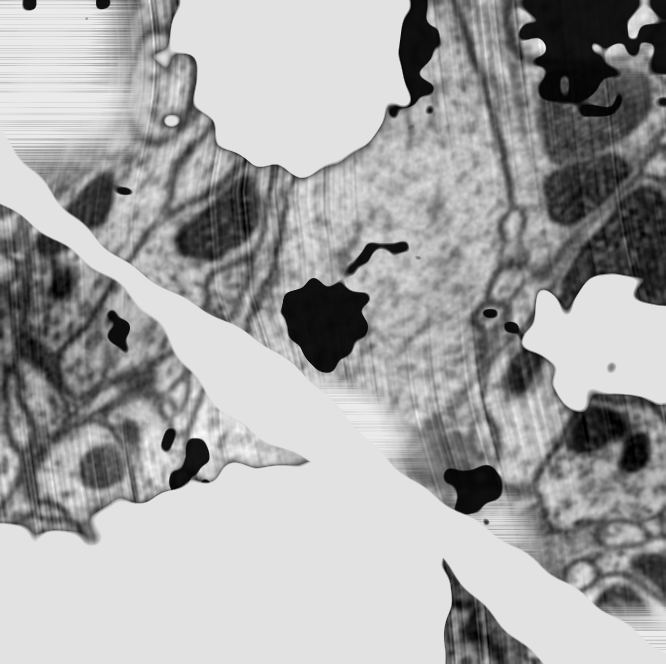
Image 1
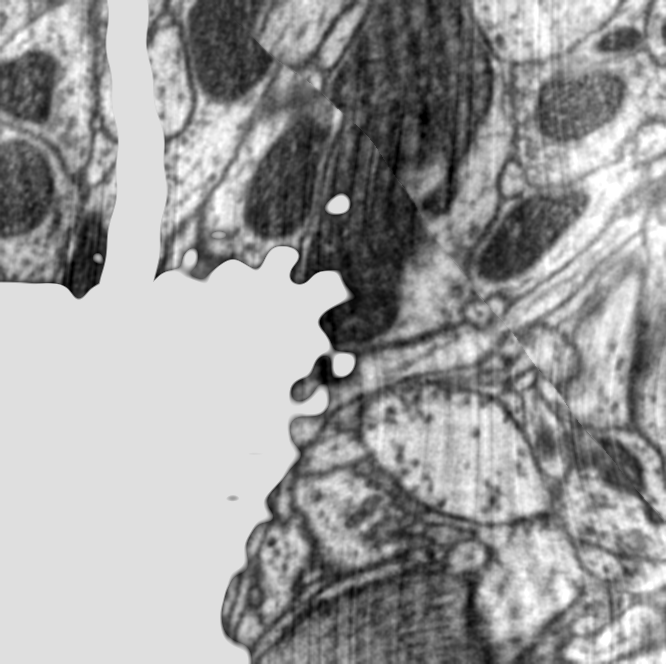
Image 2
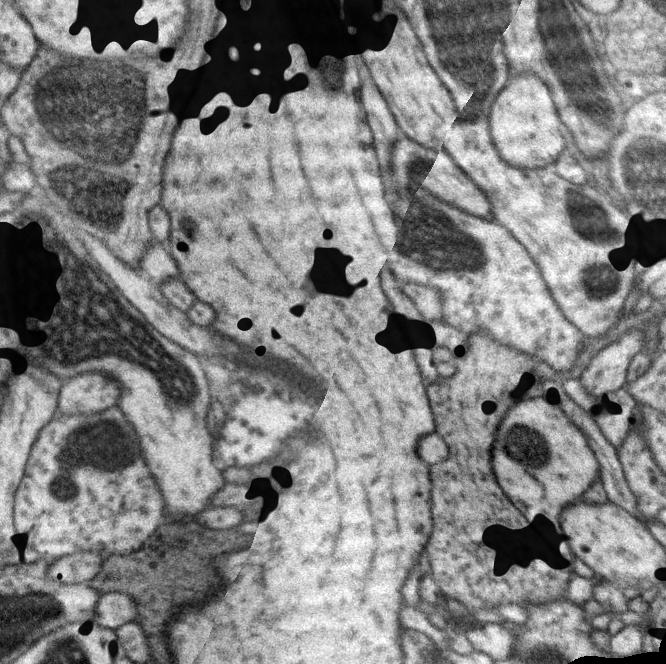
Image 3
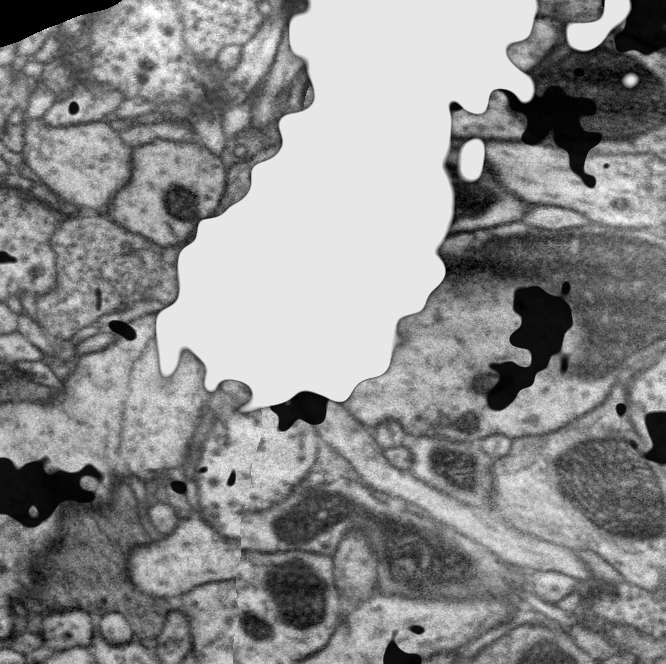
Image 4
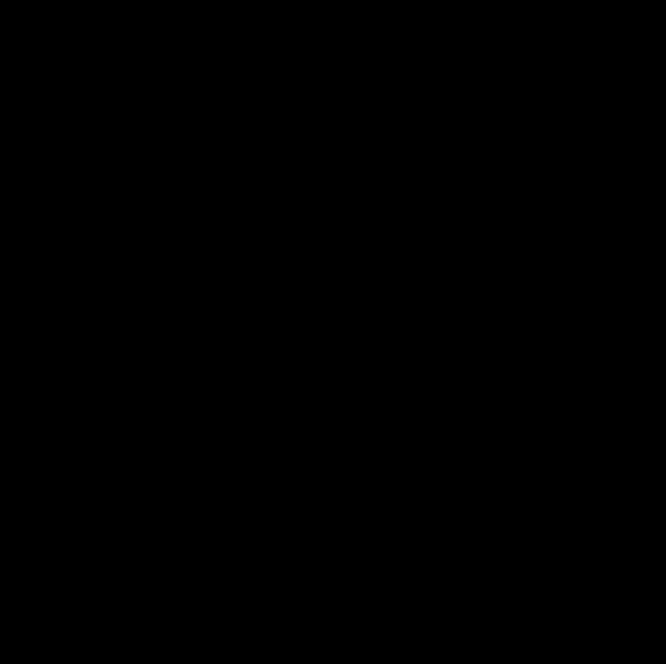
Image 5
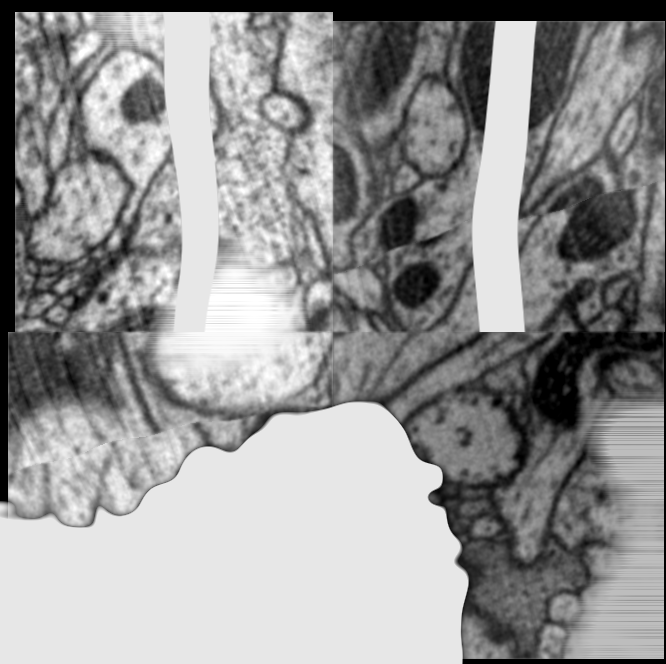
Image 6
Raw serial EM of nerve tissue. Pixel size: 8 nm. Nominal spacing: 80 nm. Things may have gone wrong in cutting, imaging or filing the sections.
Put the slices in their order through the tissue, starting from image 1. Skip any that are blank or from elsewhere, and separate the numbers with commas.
1, 3, 6, 4, 2

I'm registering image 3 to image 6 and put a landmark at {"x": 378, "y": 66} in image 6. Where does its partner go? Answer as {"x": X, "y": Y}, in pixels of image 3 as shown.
{"x": 575, "y": 53}

